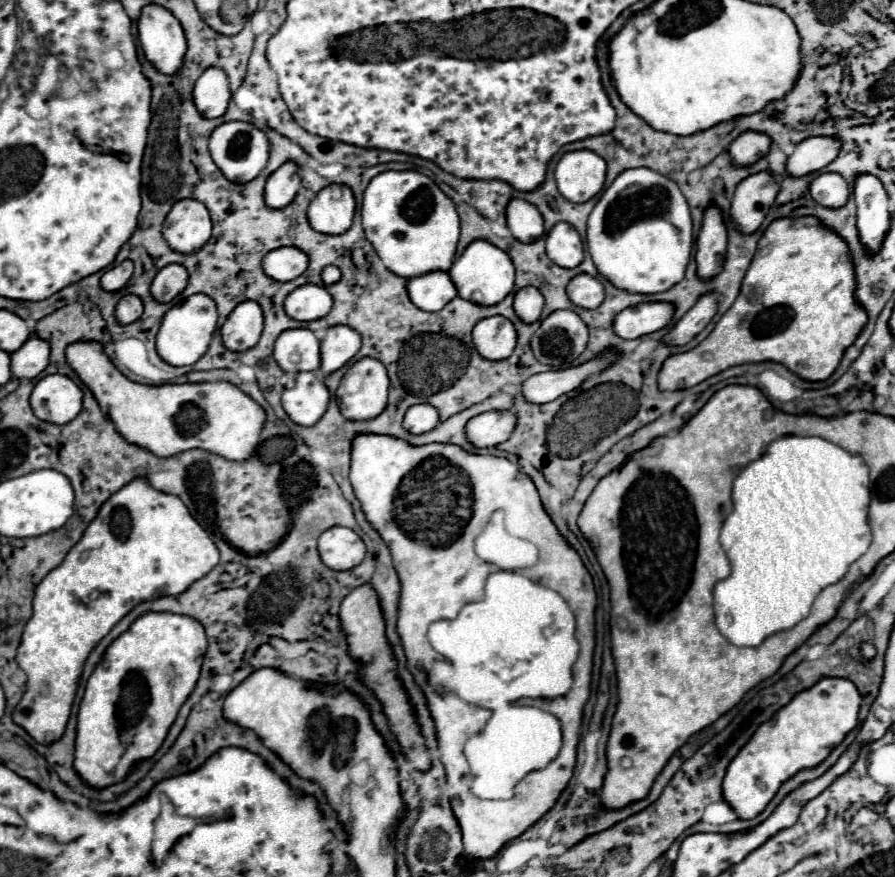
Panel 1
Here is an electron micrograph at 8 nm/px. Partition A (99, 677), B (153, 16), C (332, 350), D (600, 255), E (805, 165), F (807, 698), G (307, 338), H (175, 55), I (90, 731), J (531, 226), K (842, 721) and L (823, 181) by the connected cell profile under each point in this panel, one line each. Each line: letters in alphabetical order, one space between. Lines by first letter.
A I
B H
C
D
E
F K
G
J
L

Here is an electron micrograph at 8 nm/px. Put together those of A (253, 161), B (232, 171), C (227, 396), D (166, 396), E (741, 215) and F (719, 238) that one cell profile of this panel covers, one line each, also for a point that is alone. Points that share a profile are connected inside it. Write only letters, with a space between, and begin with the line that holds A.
A B
C D
E
F

